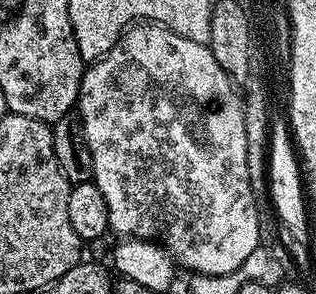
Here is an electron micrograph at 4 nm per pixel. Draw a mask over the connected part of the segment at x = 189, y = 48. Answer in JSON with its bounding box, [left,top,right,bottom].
[78,23,262,276]

